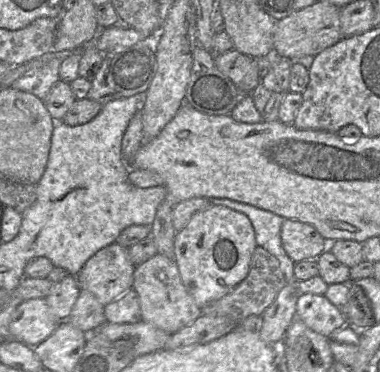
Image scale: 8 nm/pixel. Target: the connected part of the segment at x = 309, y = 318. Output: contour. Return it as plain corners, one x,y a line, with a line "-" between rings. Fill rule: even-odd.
318,294
298,295
296,317
308,328
325,337
346,325
342,313
324,295

